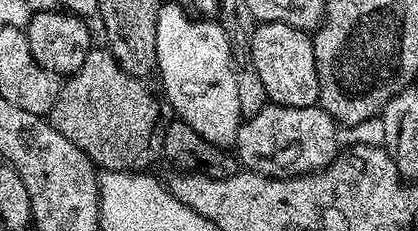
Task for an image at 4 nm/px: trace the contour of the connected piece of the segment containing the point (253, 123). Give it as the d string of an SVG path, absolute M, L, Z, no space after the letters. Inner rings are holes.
M267 103L263 111L254 117L242 120L237 132L235 156L242 166L250 173L259 173L263 177L304 177L306 173L315 173L318 169L326 169L337 158L338 124L320 104L307 107L287 107Z

